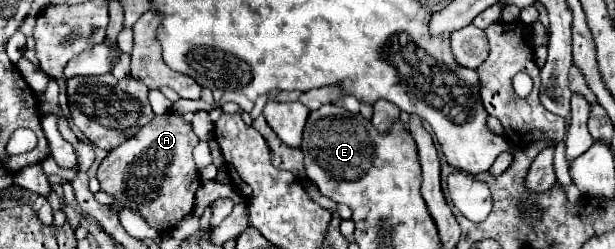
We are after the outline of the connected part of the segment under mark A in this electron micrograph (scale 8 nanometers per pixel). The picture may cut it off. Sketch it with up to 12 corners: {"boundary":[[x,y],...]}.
{"boundary":[[178,112],[110,152],[100,190],[172,230],[194,208],[200,142]]}

